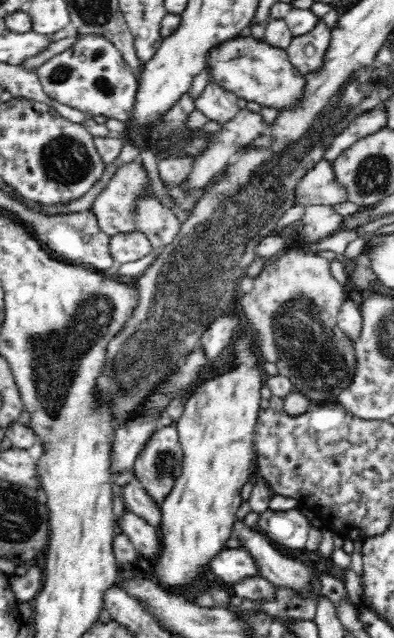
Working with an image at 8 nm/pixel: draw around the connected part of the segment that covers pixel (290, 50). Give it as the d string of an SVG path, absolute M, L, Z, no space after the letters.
M322 21L309 33L293 37L291 44L286 48L289 62L304 77L322 72L326 64L326 52L328 52L330 41L331 30Z

